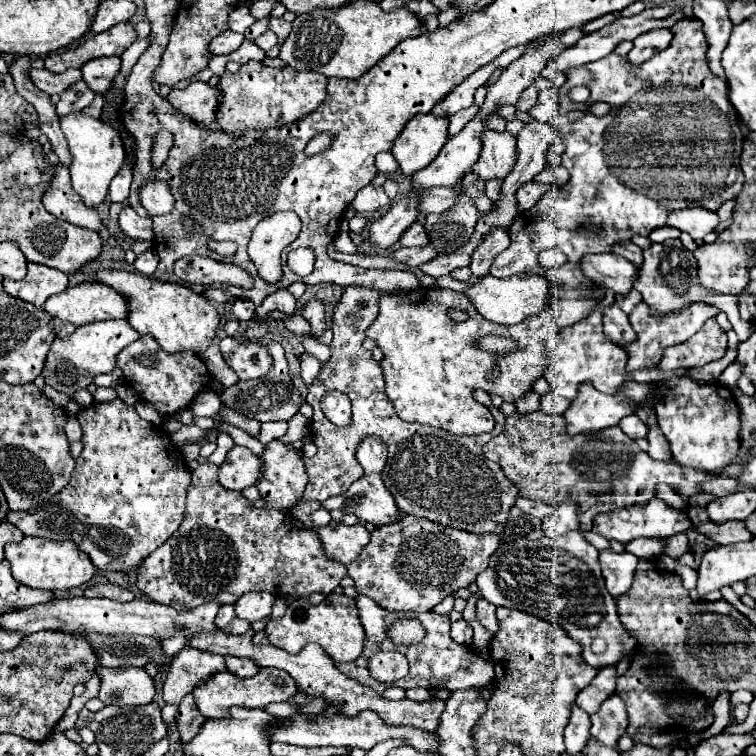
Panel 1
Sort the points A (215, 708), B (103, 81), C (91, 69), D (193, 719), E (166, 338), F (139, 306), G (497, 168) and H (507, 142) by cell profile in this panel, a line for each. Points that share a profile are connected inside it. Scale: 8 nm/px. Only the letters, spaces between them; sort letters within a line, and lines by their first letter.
A
B C
D
E F
G H

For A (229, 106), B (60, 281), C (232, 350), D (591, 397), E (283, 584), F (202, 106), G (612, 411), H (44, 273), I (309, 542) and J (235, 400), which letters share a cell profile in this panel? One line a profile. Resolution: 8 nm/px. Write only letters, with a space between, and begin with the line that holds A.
A
B H
C
D G
E I
F
J

